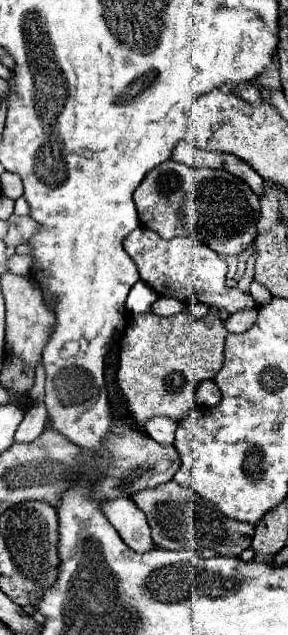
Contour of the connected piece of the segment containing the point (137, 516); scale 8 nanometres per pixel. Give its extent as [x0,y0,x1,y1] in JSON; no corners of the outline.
[101,496,155,552]

